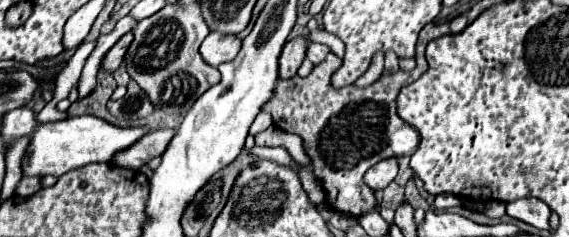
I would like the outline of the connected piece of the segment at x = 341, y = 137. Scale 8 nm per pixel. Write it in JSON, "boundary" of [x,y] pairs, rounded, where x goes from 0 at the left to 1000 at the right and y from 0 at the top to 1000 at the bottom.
{"boundary":[[[789,93],[749,105],[733,177],[733,278],[722,304],[694,304],[670,321],[649,371],[606,363],[589,380],[582,363],[582,312],[601,270],[601,249],[578,228],[564,270],[550,287],[540,329],[518,321],[511,338],[490,338],[483,397],[462,439],[462,464],[480,489],[483,532],[501,557],[525,565],[536,599],[540,650],[550,667],[550,734],[568,768],[578,861],[606,903],[634,911],[659,878],[659,819],[638,776],[645,709],[673,667],[722,658],[736,616],[736,565],[722,523],[712,523],[698,481],[701,380],[740,312],[750,304],[747,203],[757,169],[793,139]]]}

